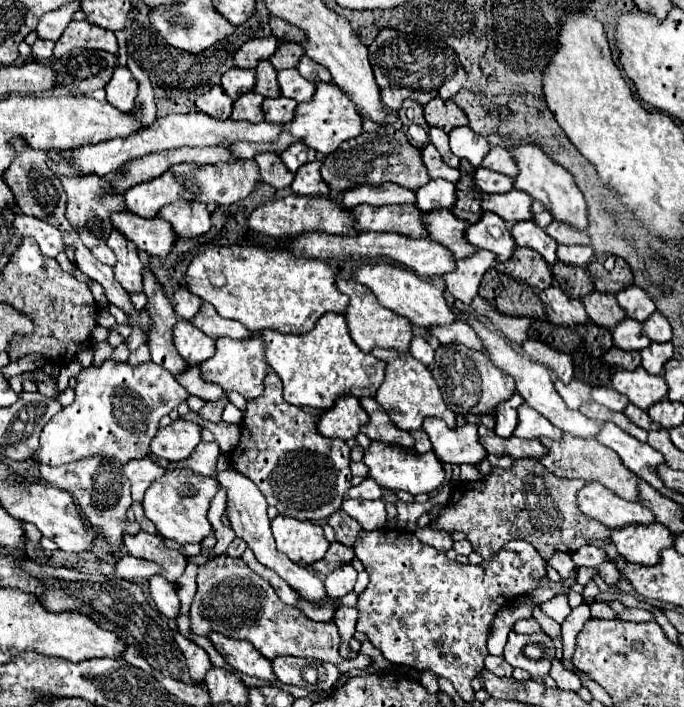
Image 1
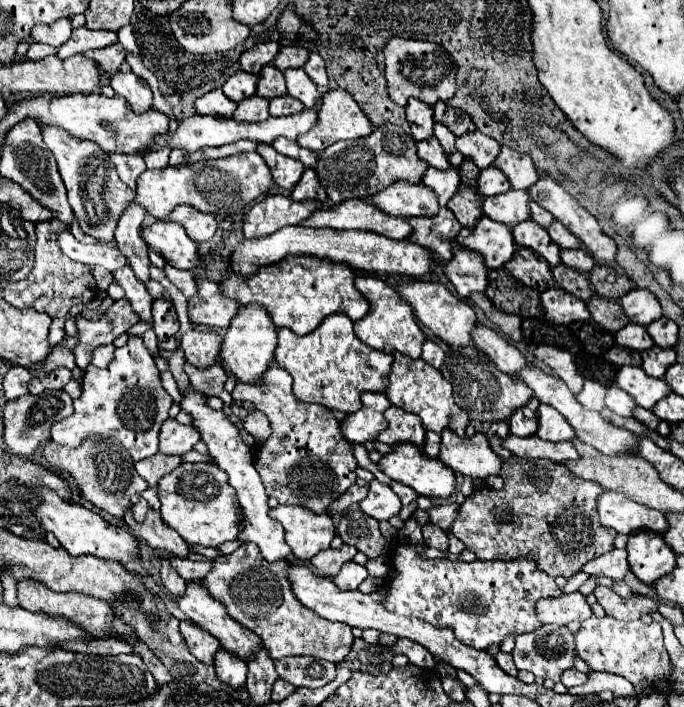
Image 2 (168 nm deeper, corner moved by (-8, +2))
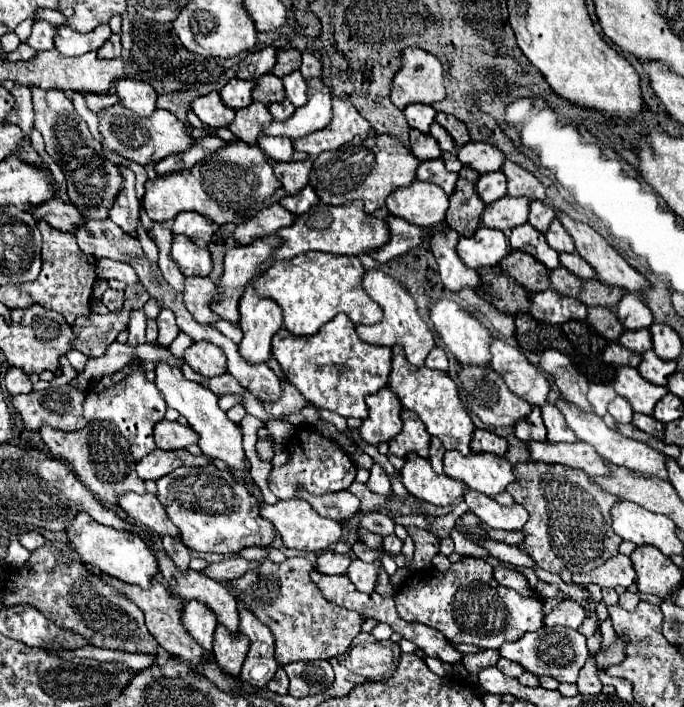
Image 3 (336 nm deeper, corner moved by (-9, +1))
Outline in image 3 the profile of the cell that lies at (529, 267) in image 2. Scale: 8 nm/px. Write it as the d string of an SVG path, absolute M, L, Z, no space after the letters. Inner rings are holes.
M510 252L502 262L500 268L510 274L518 284L522 284L528 292L542 292L546 288L550 288L550 280L548 280L548 268L542 266L542 262L538 262L536 258L532 258L526 252Z

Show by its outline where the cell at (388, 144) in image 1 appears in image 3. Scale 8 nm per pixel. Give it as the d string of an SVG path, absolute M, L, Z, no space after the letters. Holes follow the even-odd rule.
M382 134L364 140L356 138L336 150L320 154L310 172L310 184L324 204L338 206L352 200L362 200L366 204L366 212L372 214L376 208L384 206L386 196L394 188L410 186L416 180L418 166L420 160L396 136Z

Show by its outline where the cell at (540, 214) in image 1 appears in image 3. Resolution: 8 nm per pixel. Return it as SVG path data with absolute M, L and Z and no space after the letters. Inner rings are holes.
M534 200L532 204L530 204L530 218L528 218L528 222L536 228L536 230L540 230L542 234L546 234L546 230L548 230L548 226L550 226L550 222L554 220L554 210L552 210L552 206L548 206L546 202L540 202L540 200Z

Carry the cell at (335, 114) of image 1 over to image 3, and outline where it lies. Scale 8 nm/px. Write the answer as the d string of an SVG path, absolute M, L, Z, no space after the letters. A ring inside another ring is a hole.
M334 98L334 116L330 124L314 134L298 138L294 142L294 150L306 152L310 158L316 158L326 150L336 150L338 146L350 142L354 136L366 138L368 134L370 124L358 114L354 104L346 98Z

